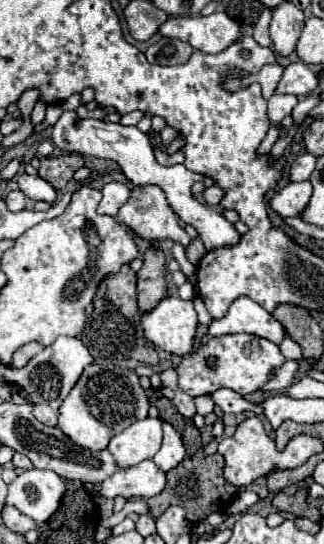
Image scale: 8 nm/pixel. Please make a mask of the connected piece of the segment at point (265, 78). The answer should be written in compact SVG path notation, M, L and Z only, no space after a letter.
M266 64L260 68L260 72L254 78L262 86L262 96L268 100L274 94L278 80L282 78L282 66L280 64Z

